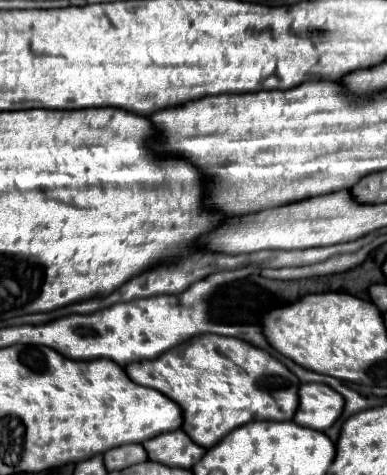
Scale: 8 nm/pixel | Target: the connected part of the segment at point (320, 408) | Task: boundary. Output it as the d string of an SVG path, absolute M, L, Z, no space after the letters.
M303 383L299 387L299 409L293 417L295 423L327 431L343 413L345 399L341 393L325 383Z

